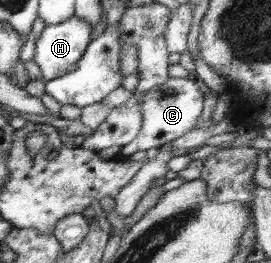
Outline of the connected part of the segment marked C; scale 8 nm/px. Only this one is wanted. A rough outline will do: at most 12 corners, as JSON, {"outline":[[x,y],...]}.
{"outline":[[169,77],[142,93],[142,128],[122,156],[203,126],[204,92]]}

